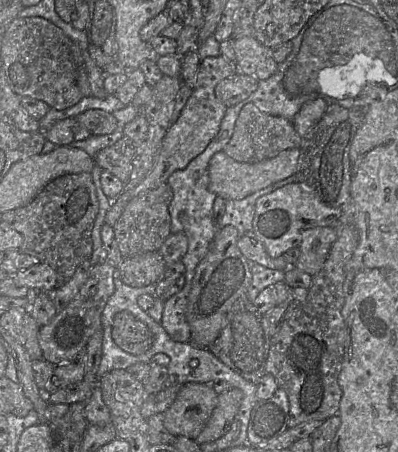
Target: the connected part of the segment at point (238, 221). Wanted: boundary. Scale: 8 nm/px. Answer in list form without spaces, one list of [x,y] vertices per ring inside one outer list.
[[[283,180],[261,189],[241,200],[226,200],[226,211],[219,221],[219,228],[232,225],[238,230],[240,238],[243,235],[245,228],[249,228],[251,222],[253,226],[257,200],[282,187]]]

